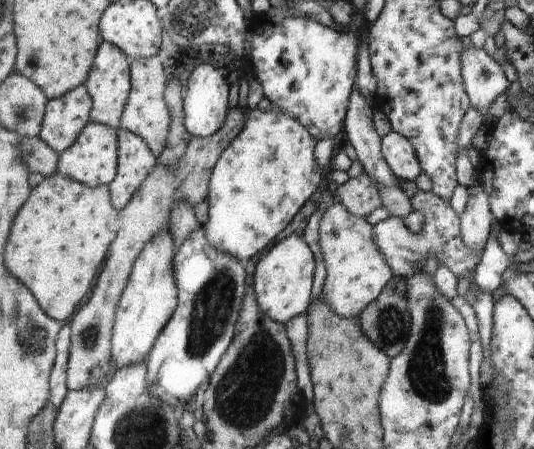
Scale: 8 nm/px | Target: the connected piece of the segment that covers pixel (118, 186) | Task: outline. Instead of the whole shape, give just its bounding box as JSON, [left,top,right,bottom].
[110,128,158,209]

